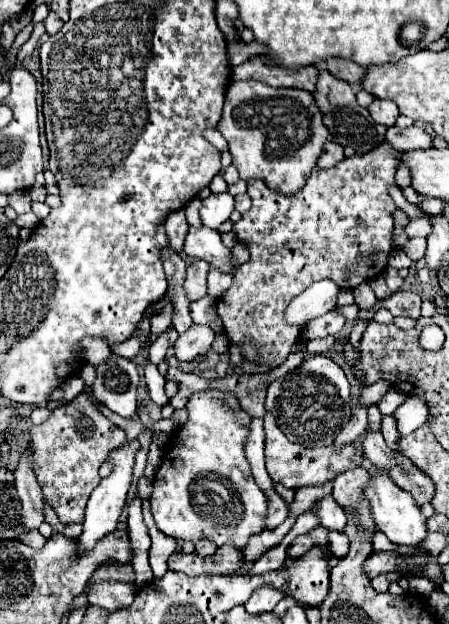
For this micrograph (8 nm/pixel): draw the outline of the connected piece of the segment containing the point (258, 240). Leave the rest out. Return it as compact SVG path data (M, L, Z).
M384 142L382 146L376 146L374 150L370 150L370 152L366 152L366 154L354 154L352 158L344 158L342 162L338 162L338 164L332 166L332 168L326 168L326 170L314 168L314 170L310 172L306 184L302 186L302 190L298 190L298 194L288 194L288 196L286 196L286 194L278 194L276 190L270 190L270 188L268 188L262 180L258 180L258 178L256 178L256 180L248 180L248 196L252 198L252 208L250 208L248 212L244 212L242 218L240 218L240 222L236 222L236 224L232 226L232 232L236 234L238 242L248 248L250 260L244 262L240 268L234 270L234 274L232 274L232 276L234 276L232 286L230 286L230 290L226 290L226 292L218 298L216 312L218 312L218 316L220 316L222 324L224 324L224 332L226 332L226 336L230 338L232 344L240 344L240 346L242 346L242 344L248 344L248 342L256 344L256 350L258 350L258 364L266 364L266 366L270 366L272 370L278 368L278 366L288 358L292 346L298 342L302 329L300 326L292 326L284 322L284 310L286 310L286 306L290 304L290 300L294 300L298 294L302 294L302 292L306 290L306 286L310 286L310 284L314 284L314 282L318 282L318 280L322 280L322 278L330 278L332 282L338 284L340 290L354 290L354 288L360 286L362 282L374 280L376 276L384 274L384 268L388 266L388 256L390 256L390 252L392 252L392 230L394 230L394 218L392 218L392 214L394 214L394 210L396 210L396 204L394 204L394 200L390 198L390 194L388 194L388 186L394 184L394 174L396 174L396 168L398 168L398 160L396 160L398 154L400 154L400 152L396 152L392 146L386 146L386 142Z

